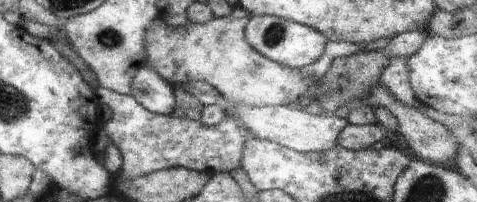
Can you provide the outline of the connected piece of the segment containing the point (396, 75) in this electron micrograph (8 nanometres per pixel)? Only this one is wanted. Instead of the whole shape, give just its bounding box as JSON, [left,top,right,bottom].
[379,58,420,108]

